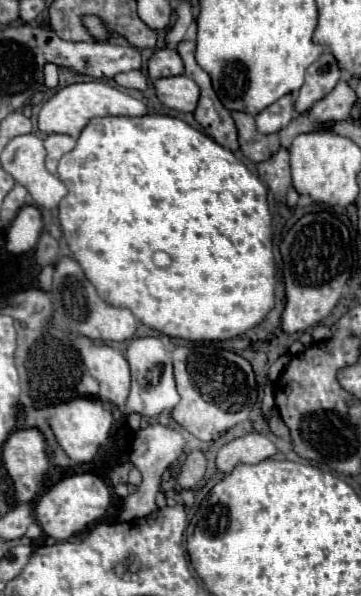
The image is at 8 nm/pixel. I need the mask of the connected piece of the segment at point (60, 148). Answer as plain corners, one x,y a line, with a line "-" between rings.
48,135
44,139
44,147
46,147
46,169
50,173
56,173
56,165
60,161
60,157
68,151
72,151
76,145
76,139
70,135

